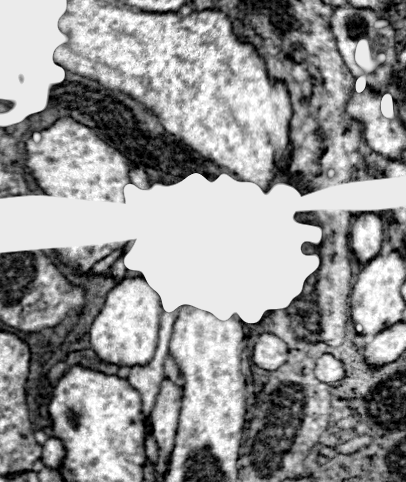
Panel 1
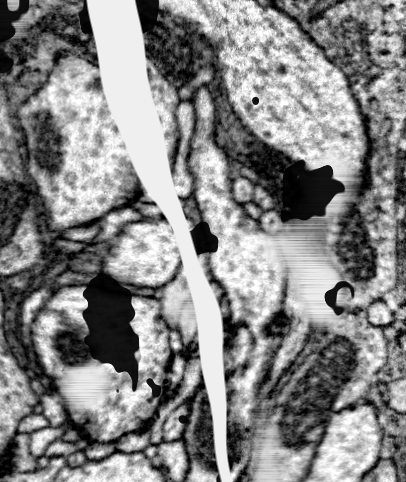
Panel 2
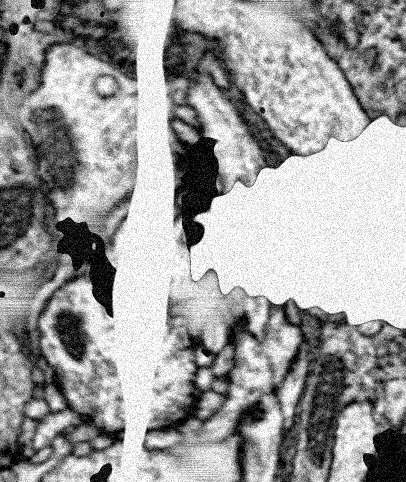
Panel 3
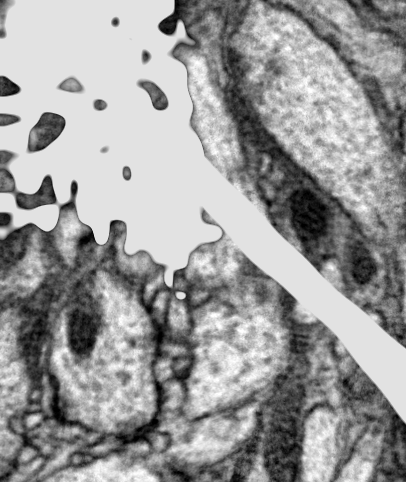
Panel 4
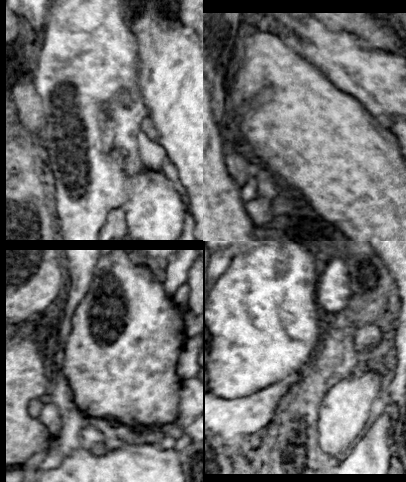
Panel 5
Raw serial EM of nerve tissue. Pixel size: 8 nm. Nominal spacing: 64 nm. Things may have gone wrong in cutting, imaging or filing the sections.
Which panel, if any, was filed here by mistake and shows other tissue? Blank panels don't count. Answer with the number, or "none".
none

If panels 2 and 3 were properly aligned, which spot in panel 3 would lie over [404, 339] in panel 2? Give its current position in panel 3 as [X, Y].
[392, 344]

